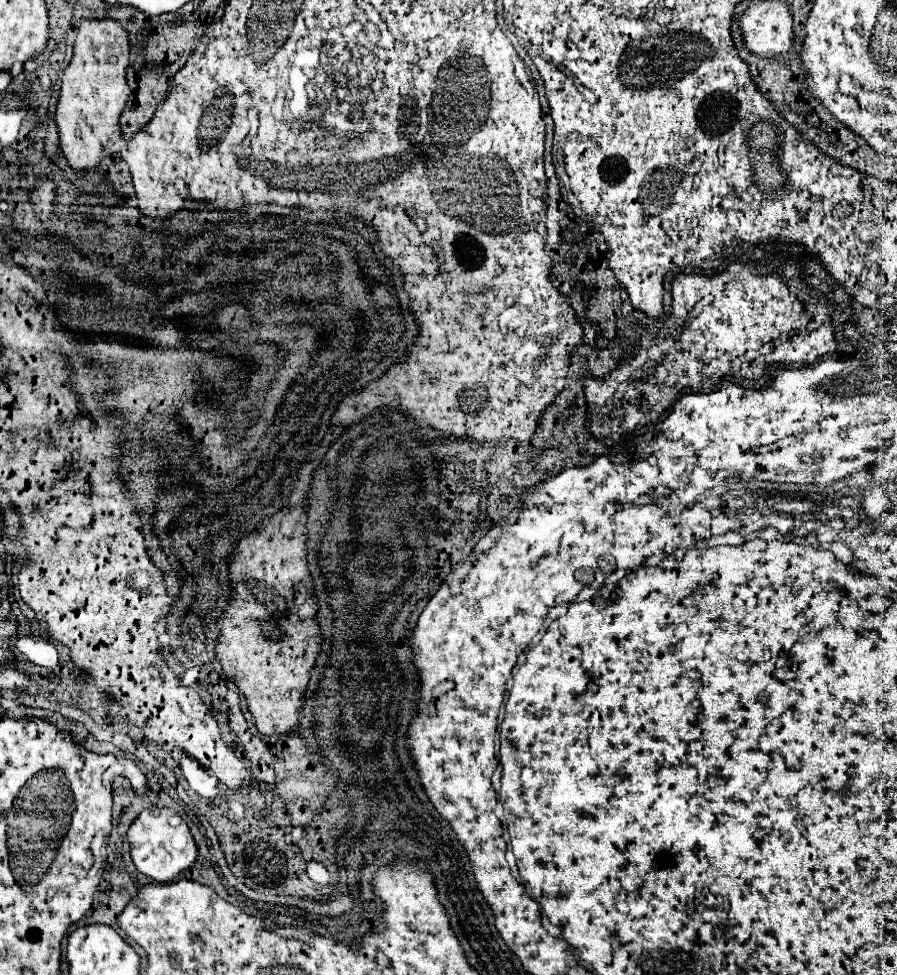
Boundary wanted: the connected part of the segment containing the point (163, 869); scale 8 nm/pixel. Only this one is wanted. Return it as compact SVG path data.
M151 806L143 810L127 832L131 844L131 858L137 870L157 884L169 884L189 870L197 860L197 844L183 818L171 808Z

